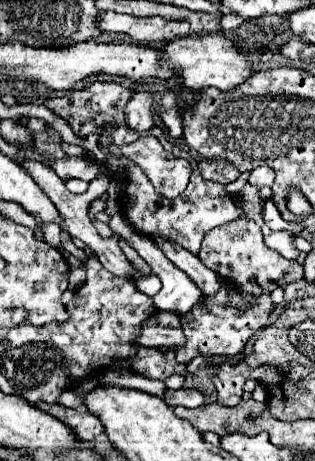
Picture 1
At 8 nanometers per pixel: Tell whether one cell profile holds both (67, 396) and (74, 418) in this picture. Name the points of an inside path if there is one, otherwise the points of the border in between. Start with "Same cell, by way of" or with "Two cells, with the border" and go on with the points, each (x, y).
Two cells, with the border (57, 402), (60, 405), (63, 405), (64, 407), (84, 409)

